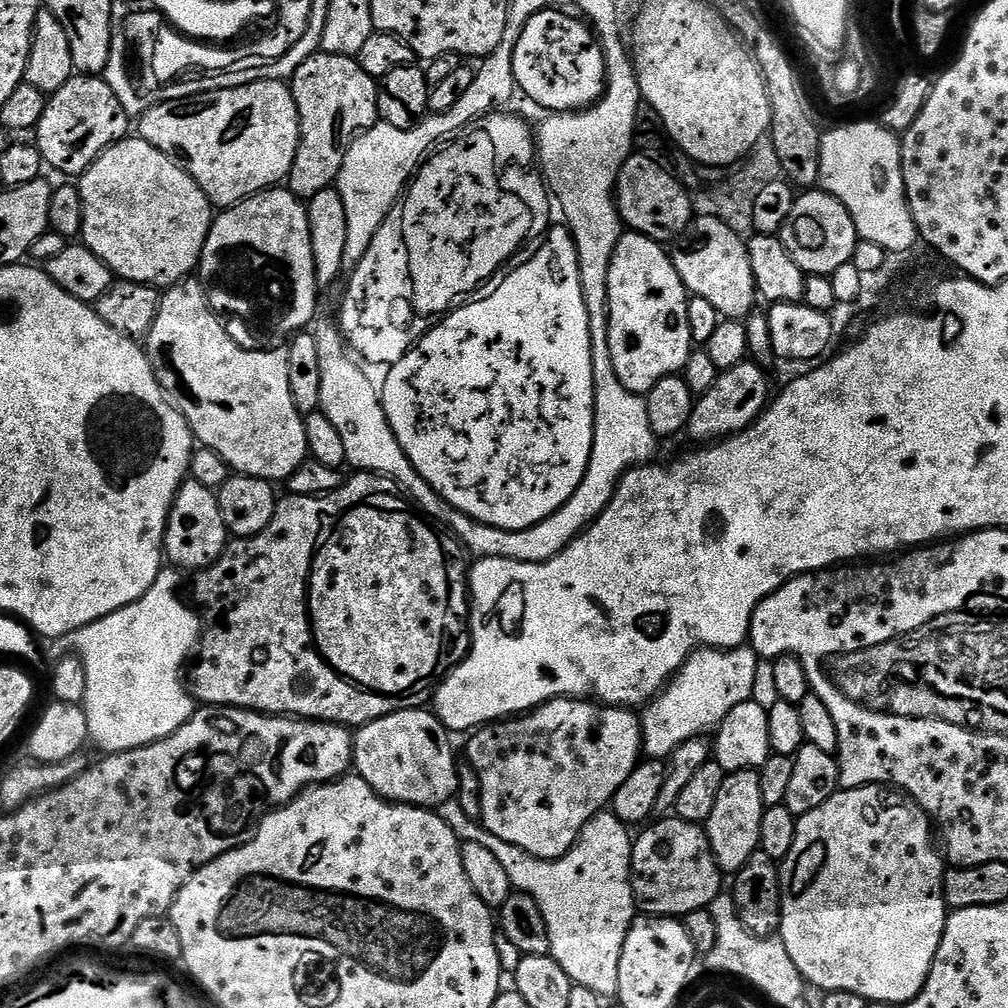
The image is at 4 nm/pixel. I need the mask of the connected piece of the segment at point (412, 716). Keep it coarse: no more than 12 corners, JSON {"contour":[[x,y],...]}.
{"contour":[[401,707],[354,736],[380,796],[435,809],[460,768],[435,711]]}

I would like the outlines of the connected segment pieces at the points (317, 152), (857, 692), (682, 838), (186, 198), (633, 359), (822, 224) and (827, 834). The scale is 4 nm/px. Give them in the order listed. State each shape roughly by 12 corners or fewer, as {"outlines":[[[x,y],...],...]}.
{"outlines":[[[321,51],[290,78],[300,145],[286,187],[307,202],[339,181],[378,123],[380,90]],[[916,636],[835,657],[835,687],[874,712],[916,713]],[[649,823],[630,892],[647,915],[683,918],[721,895],[707,831]],[[139,138],[79,177],[82,243],[161,290],[197,271],[214,205]],[[631,230],[610,262],[618,382],[646,394],[694,351],[669,249]],[[797,195],[778,235],[805,274],[830,278],[858,243],[850,210]],[[928,813],[797,819],[778,939],[821,993],[923,990],[950,911]]]}

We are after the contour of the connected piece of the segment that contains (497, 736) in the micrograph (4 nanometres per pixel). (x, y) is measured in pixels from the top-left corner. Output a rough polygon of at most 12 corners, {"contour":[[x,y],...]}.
{"contour":[[628,706],[471,737],[487,835],[565,856],[641,763]]}

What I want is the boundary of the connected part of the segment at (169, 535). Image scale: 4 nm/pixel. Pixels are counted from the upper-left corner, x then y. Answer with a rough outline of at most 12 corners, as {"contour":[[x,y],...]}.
{"contour":[[200,480],[178,490],[167,559],[203,570],[230,543],[219,495]]}

